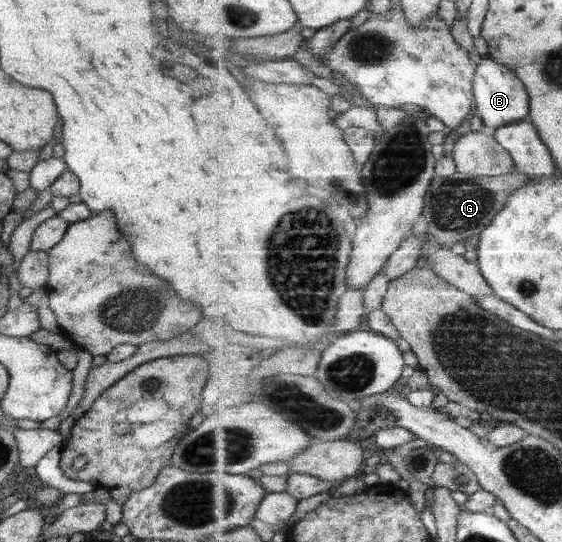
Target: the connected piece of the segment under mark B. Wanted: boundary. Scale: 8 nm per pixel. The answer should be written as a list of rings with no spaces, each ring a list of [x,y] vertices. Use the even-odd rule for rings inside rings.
[[[489,53],[482,57],[482,61],[477,67],[474,78],[474,94],[476,111],[489,131],[505,128],[505,126],[529,118],[530,97],[524,81],[521,81],[509,67],[495,62]]]

